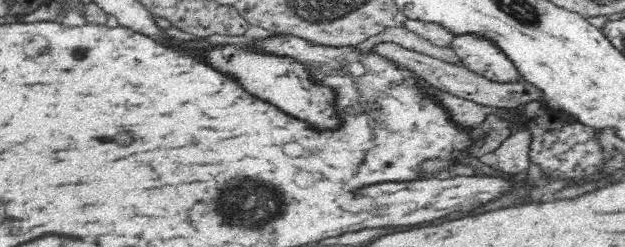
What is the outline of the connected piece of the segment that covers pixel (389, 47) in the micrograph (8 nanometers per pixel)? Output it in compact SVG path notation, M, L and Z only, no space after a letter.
M395 43L377 45L375 51L381 53L383 57L387 57L387 59L393 59L395 63L399 63L407 69L417 71L421 77L425 77L431 85L439 87L441 91L447 91L451 95L457 95L457 97L463 97L463 99L469 99L469 101L475 101L475 103L481 103L481 105L516 109L527 105L527 103L533 103L533 101L545 100L543 90L525 80L522 82L491 81L491 79L479 75L465 66L458 66L427 54L417 53L417 51L395 45Z

